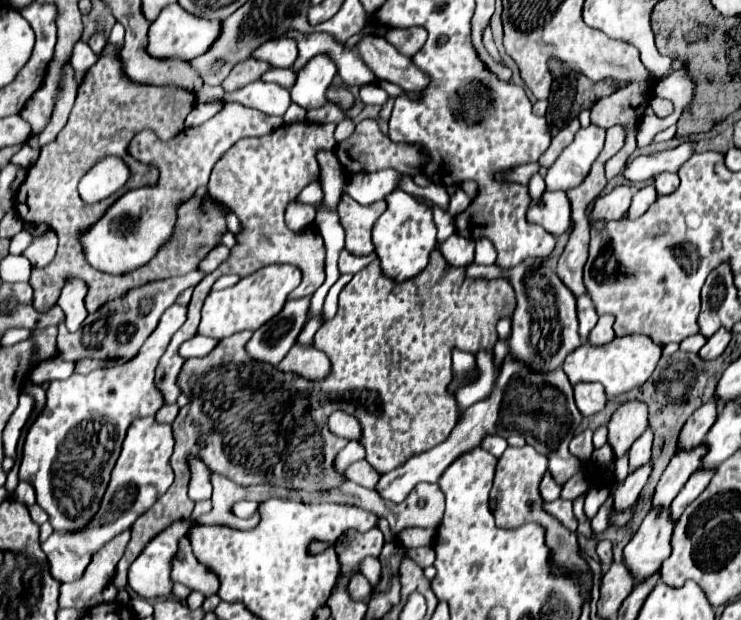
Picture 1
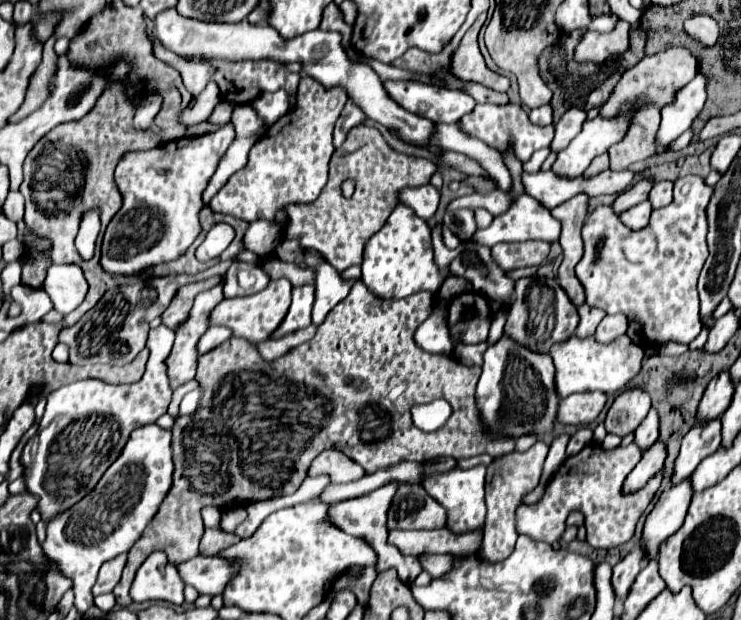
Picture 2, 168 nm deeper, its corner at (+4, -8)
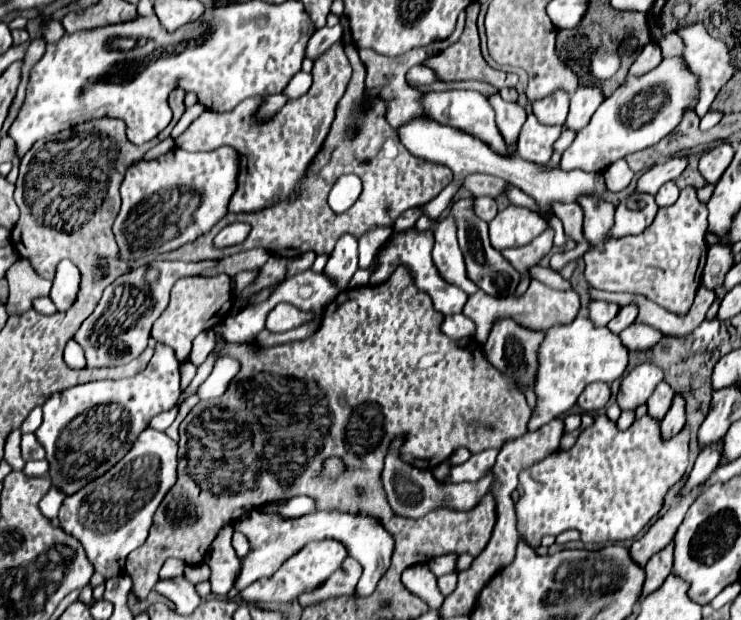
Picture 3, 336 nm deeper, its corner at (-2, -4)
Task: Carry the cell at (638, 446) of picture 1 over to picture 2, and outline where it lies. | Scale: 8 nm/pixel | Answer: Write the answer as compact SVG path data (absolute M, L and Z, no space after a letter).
M651 409L649 415L643 419L643 423L635 431L635 443L643 451L643 449L649 449L649 445L653 445L657 437L659 437L659 419L655 409Z

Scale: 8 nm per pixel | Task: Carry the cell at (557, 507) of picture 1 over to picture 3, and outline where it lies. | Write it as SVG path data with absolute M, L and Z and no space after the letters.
M605 413L597 415L593 425L583 429L577 437L577 443L569 449L557 449L549 453L543 461L525 467L519 473L519 483L523 485L523 497L517 501L517 529L531 547L539 547L539 539L543 535L557 537L567 529L577 529L581 533L583 543L613 543L633 539L653 515L663 507L667 491L683 479L689 461L689 429L687 425L671 439L661 437L659 421L643 415L635 419L635 423L619 431L617 423L613 423Z

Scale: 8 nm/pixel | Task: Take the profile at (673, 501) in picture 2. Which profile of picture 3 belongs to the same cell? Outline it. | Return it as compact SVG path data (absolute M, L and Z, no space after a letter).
M723 439L715 441L715 445L705 445L695 461L695 467L693 467L687 483L685 483L685 493L691 491L693 487L701 485L717 469L717 465L721 463L721 457L723 457Z

